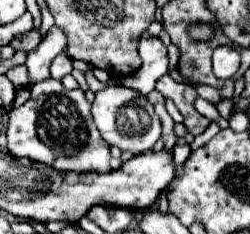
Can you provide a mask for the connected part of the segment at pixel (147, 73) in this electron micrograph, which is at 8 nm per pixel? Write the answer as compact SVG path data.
M144 33L138 51L142 57L142 67L134 75L130 75L130 87L140 91L142 95L148 95L154 89L154 83L168 71L166 47L158 37Z

